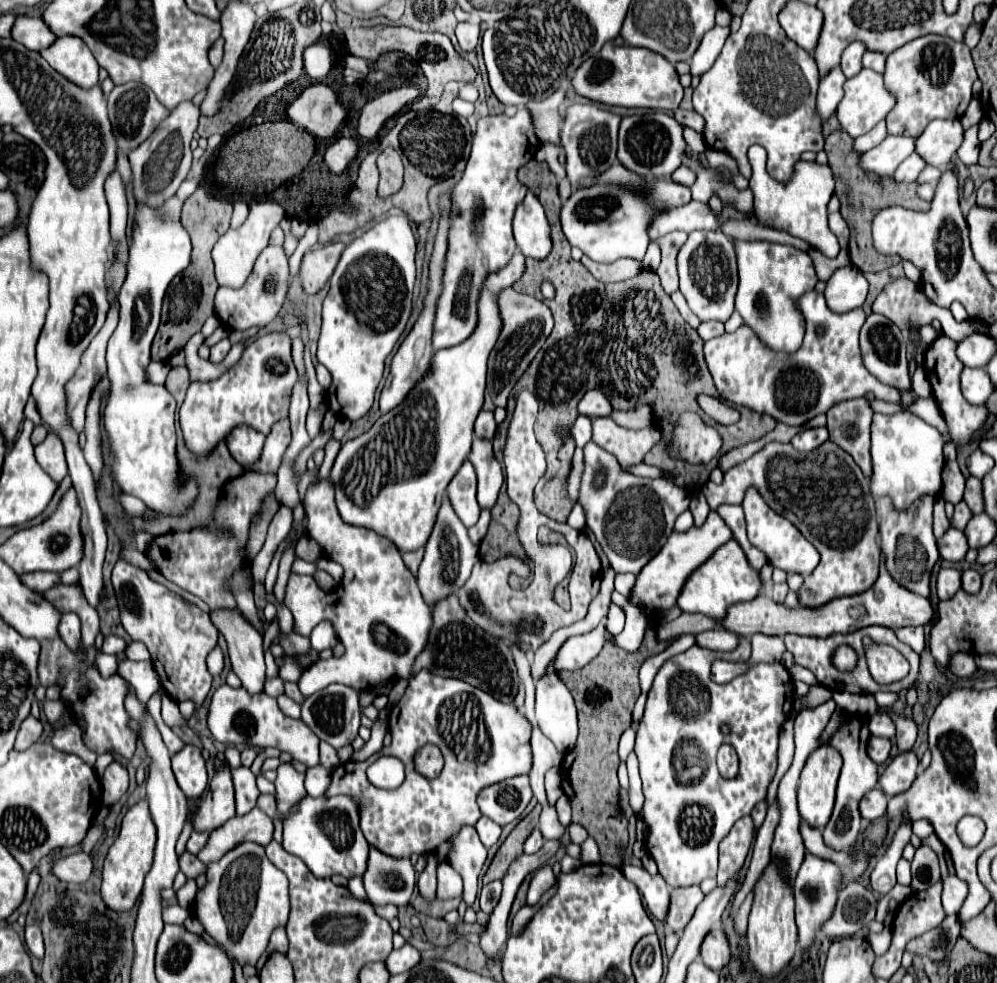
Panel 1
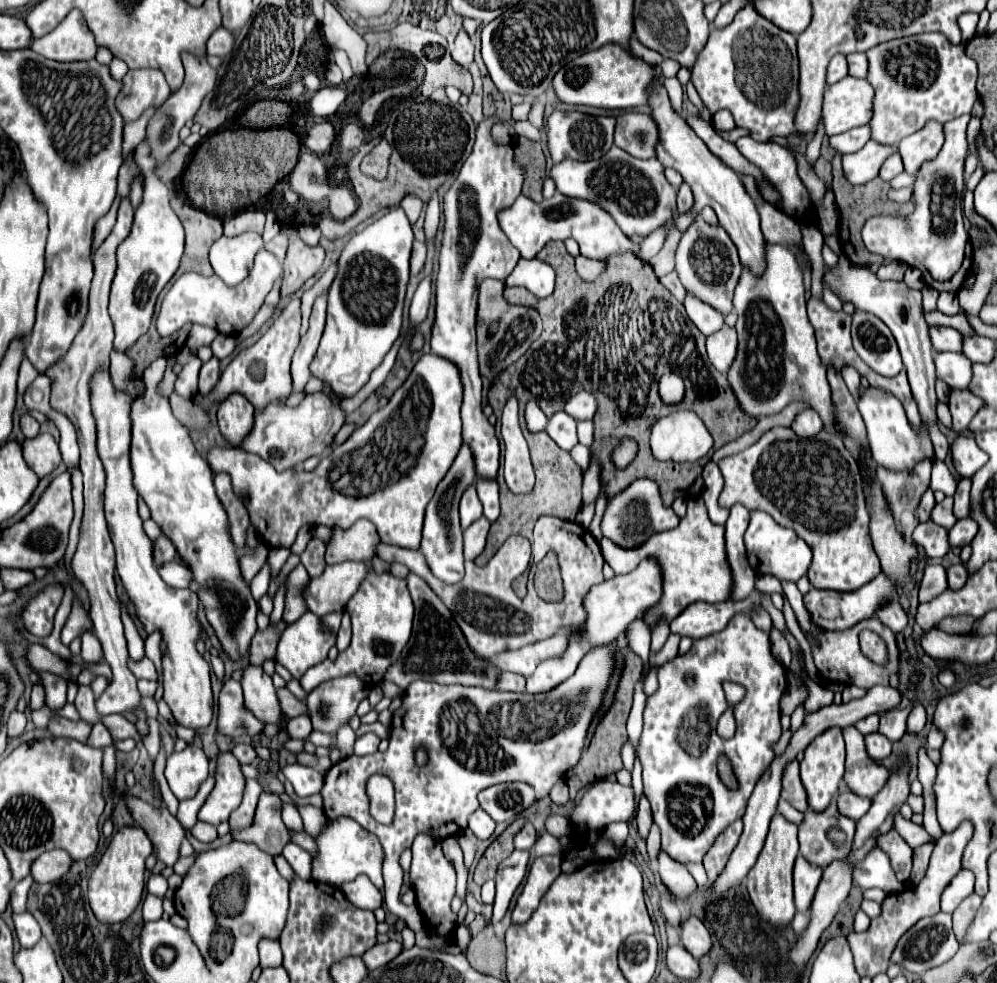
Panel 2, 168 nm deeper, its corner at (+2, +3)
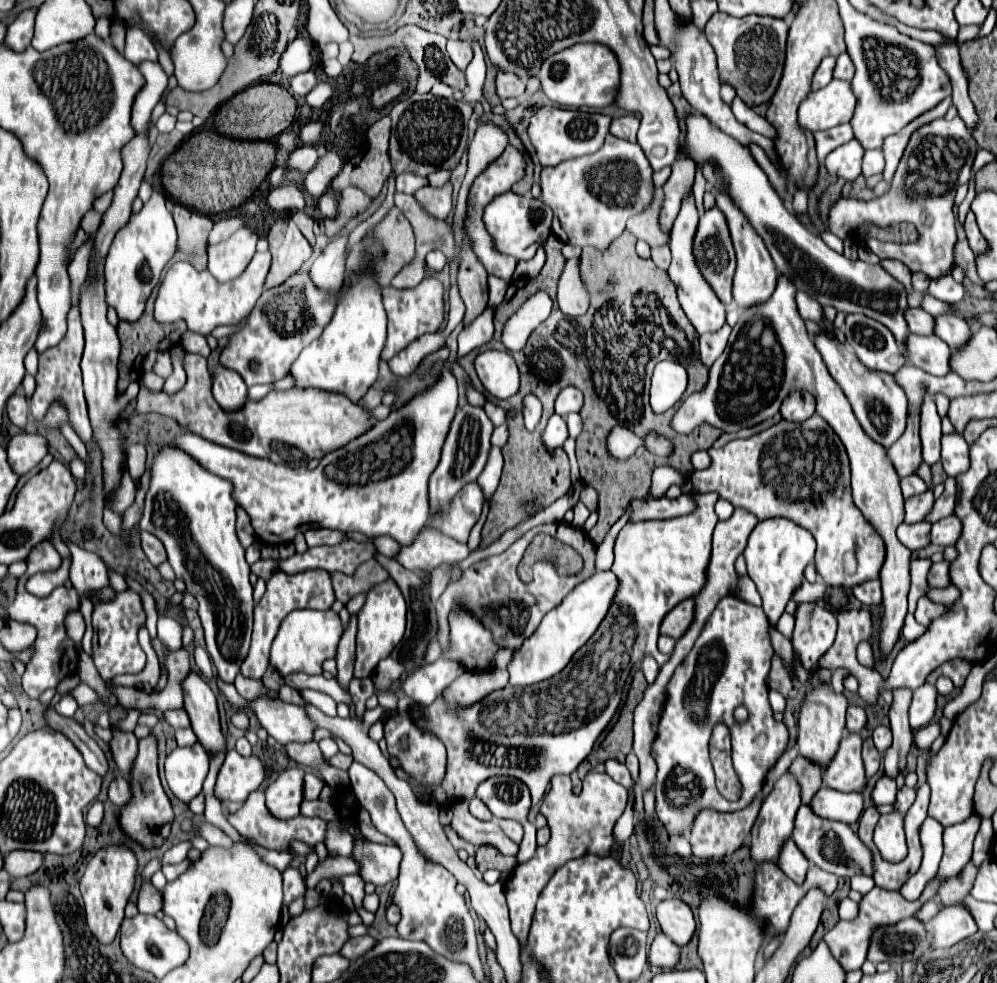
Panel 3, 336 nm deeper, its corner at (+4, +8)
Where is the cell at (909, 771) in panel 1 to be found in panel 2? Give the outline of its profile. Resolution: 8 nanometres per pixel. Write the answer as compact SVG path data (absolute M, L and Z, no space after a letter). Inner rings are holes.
M854 725L843 729L843 737L847 743L847 761L845 761L843 783L855 795L871 799L885 785L889 771L881 763L871 761L871 757L865 751L865 737Z

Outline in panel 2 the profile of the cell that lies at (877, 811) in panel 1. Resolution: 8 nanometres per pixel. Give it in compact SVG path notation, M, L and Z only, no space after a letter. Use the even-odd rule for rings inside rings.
M847 789L839 791L837 795L837 811L853 821L859 821L867 811L869 811L871 803L867 797L859 797Z

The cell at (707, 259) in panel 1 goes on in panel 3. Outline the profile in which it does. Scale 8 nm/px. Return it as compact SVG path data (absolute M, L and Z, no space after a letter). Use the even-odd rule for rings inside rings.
M711 208L711 210L703 212L703 216L699 218L699 226L697 226L695 240L693 240L693 256L695 256L695 262L697 262L703 278L709 282L709 286L713 288L717 298L727 306L731 302L731 282L733 282L733 274L735 274L735 252L733 252L727 222L725 222L725 216L721 214L721 210Z

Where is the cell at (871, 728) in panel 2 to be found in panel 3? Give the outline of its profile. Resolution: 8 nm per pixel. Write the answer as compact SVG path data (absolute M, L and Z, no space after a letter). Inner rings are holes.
M849 706L847 708L847 730L849 732L861 732L867 724L867 714L859 706Z

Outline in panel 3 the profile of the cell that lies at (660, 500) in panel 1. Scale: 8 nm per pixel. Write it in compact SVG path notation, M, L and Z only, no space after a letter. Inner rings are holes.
M681 494L675 500L659 498L659 500L631 500L629 504L629 522L641 520L669 520L677 516L685 516L693 510L693 500L689 494Z

